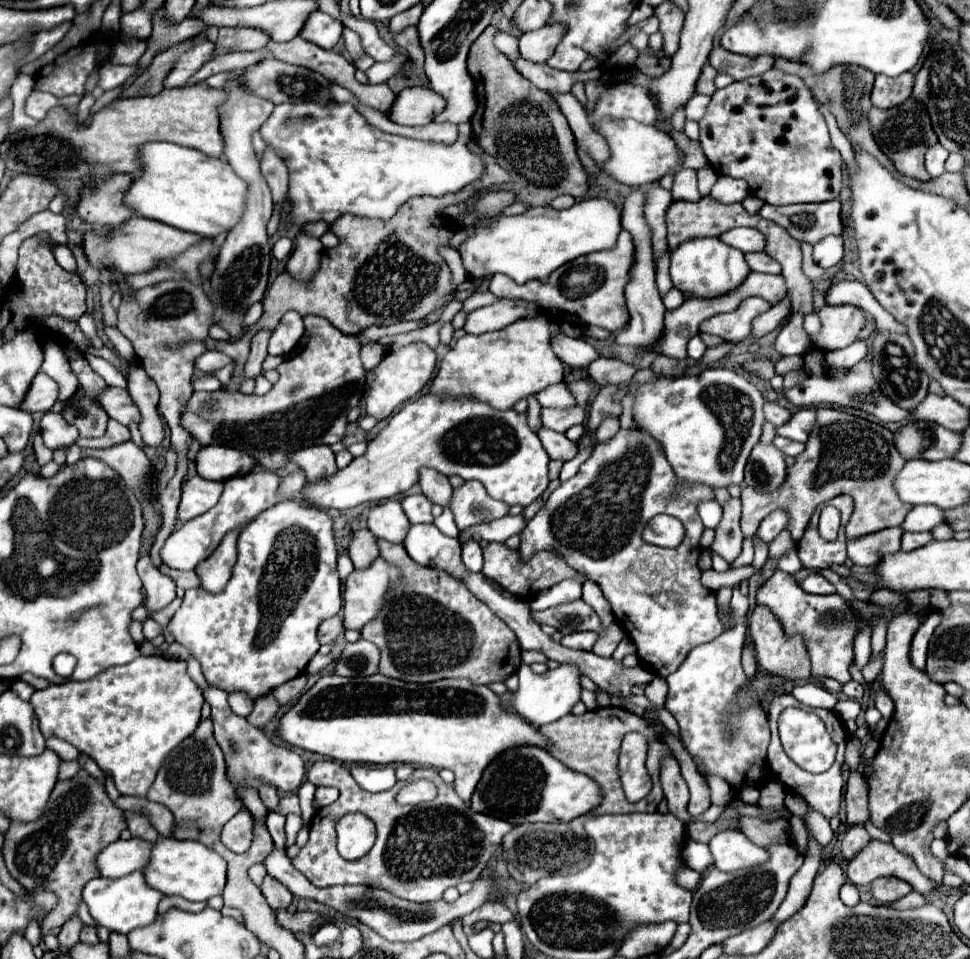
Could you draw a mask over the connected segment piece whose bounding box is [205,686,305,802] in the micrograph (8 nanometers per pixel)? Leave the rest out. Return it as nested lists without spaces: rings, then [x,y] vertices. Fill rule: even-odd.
[[[209,688],[205,692],[205,700],[211,704],[211,720],[215,726],[215,740],[223,750],[227,764],[227,778],[237,792],[237,800],[241,800],[241,786],[251,786],[259,790],[263,784],[271,784],[281,792],[293,792],[301,786],[305,776],[305,764],[299,754],[287,750],[283,746],[275,746],[257,726],[249,724],[247,718],[237,716],[227,704],[227,692],[219,688]]]

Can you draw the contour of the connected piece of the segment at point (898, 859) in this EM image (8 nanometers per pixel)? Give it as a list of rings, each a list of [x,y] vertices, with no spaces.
[[[873,840],[847,864],[847,878],[855,886],[867,886],[881,876],[901,878],[919,894],[933,892],[933,884],[929,884],[929,880],[921,876],[909,856],[899,852],[893,844]]]

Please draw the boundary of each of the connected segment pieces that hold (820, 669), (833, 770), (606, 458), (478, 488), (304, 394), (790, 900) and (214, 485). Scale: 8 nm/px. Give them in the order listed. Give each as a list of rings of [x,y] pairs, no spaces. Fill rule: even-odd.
[[[777,570],[757,590],[757,604],[767,606],[775,614],[775,618],[781,622],[781,626],[789,638],[791,636],[803,638],[807,652],[811,656],[813,676],[829,676],[841,684],[852,680],[849,666],[853,664],[853,658],[855,658],[853,642],[855,642],[855,636],[859,634],[859,630],[863,628],[863,620],[859,618],[859,614],[849,606],[849,602],[843,596],[807,594],[799,588],[793,574]]]
[[[775,694],[769,702],[769,726],[771,726],[771,744],[769,744],[769,756],[767,756],[767,762],[769,762],[769,768],[775,772],[775,776],[787,786],[791,788],[793,792],[797,792],[799,796],[803,796],[807,800],[807,804],[813,804],[813,808],[817,808],[819,812],[823,812],[825,818],[831,818],[839,812],[839,804],[841,804],[841,764],[843,764],[843,754],[845,754],[845,740],[847,740],[847,734],[845,734],[845,724],[841,718],[837,718],[831,710],[823,710],[823,708],[809,708],[813,710],[827,726],[835,746],[839,748],[839,760],[833,762],[833,766],[825,772],[825,774],[809,774],[807,770],[799,768],[795,762],[791,762],[791,758],[787,758],[787,754],[783,752],[781,748],[781,742],[779,742],[779,736],[777,736],[777,718],[781,714],[783,708],[787,706],[797,706],[797,708],[805,708],[801,702],[795,700],[793,694]],[[833,722],[835,722],[835,728],[833,728]]]
[[[633,426],[623,432],[621,428],[611,440],[595,444],[591,456],[581,464],[579,472],[567,484],[561,484],[547,498],[545,506],[527,524],[525,532],[521,532],[519,552],[523,560],[529,560],[529,556],[535,554],[537,550],[557,550],[571,568],[597,582],[613,608],[617,624],[629,634],[629,640],[637,646],[639,660],[645,662],[645,666],[649,666],[651,672],[665,678],[683,664],[685,656],[689,656],[689,652],[695,646],[707,644],[727,630],[717,614],[715,592],[707,590],[701,584],[699,580],[701,570],[697,566],[701,554],[699,540],[705,530],[697,514],[697,504],[701,500],[714,498],[712,488],[701,484],[687,486],[673,476],[673,470],[669,468],[661,444],[647,430]],[[674,491],[681,491],[681,493],[674,497]],[[657,514],[669,514],[681,520],[685,526],[685,538],[677,548],[659,548],[647,544],[647,552],[651,556],[649,558],[645,556],[645,552],[641,552],[641,546],[645,546],[641,544],[643,540],[641,534],[645,524]]]
[[[473,480],[473,482],[467,482],[461,488],[453,490],[453,504],[449,508],[455,516],[457,528],[465,530],[465,528],[471,528],[473,524],[477,526],[477,524],[507,516],[511,506],[501,500],[493,500],[485,492],[483,484]]]
[[[305,316],[305,332],[309,334],[309,344],[293,358],[287,358],[279,364],[279,382],[263,396],[257,394],[241,394],[241,392],[193,392],[185,412],[181,414],[181,426],[189,430],[201,446],[221,444],[229,448],[237,448],[255,458],[255,462],[269,470],[279,472],[291,460],[289,454],[317,446],[317,444],[335,444],[341,442],[347,428],[347,410],[355,408],[365,392],[365,370],[359,360],[359,338],[345,336],[337,328],[333,328],[325,318]]]
[[[808,833],[807,848],[807,852],[804,855],[803,866],[801,866],[799,872],[791,878],[787,896],[785,896],[781,908],[777,910],[777,916],[773,916],[773,918],[779,920],[779,922],[785,922],[787,918],[791,918],[791,916],[807,902],[807,898],[809,898],[809,894],[811,894],[811,888],[809,888],[809,886],[813,886],[814,878],[820,867],[819,852],[822,848],[811,833]]]
[[[191,476],[183,486],[183,496],[179,502],[179,520],[191,520],[213,508],[221,496],[223,482],[203,480],[201,476]]]

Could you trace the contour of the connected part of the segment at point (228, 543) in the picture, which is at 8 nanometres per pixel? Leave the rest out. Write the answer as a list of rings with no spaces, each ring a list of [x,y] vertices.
[[[243,528],[231,530],[229,534],[225,534],[225,538],[221,540],[221,544],[219,544],[217,550],[213,552],[213,556],[209,556],[207,560],[203,560],[203,562],[195,568],[197,574],[199,574],[199,578],[201,578],[201,586],[203,586],[205,590],[209,590],[209,592],[221,592],[221,590],[225,588],[227,580],[231,578],[231,568],[233,568],[235,558],[237,558],[237,538],[239,538],[239,532],[241,532],[241,530],[243,530]]]

